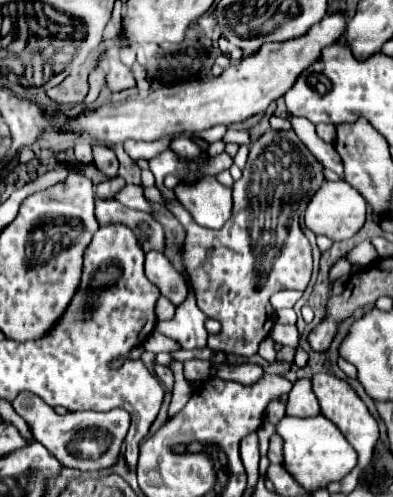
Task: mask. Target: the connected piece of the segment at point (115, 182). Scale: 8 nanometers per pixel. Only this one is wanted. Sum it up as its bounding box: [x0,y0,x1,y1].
[95,177,127,201]

